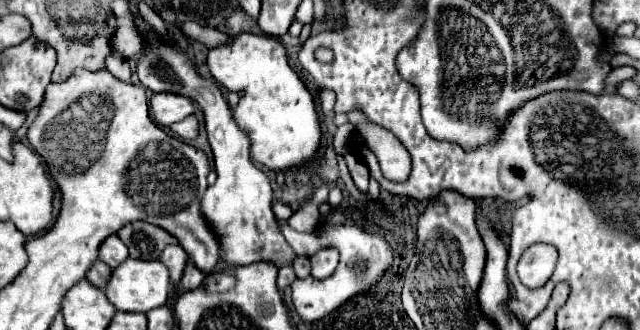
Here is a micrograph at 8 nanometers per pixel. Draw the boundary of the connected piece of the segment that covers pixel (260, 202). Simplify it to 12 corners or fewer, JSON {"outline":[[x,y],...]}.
{"outline":[[149,32],[137,76],[195,98],[217,180],[201,200],[231,266],[291,262],[269,178],[213,80]]}

